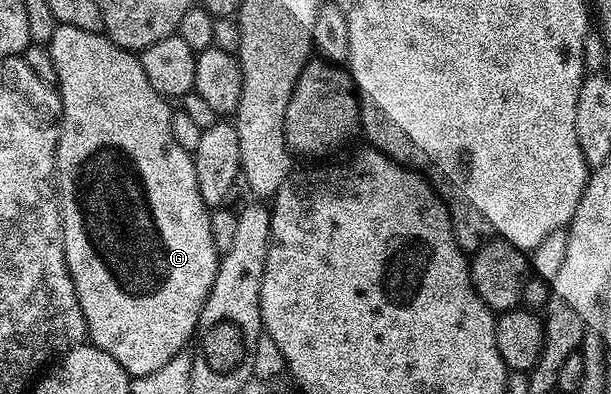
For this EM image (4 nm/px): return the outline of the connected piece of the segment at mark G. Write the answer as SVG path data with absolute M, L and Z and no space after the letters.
M58 24L52 40L47 45L51 58L55 62L57 75L56 89L61 94L61 133L57 139L57 171L55 191L61 206L61 229L63 230L63 250L67 270L71 274L71 282L75 286L75 298L79 298L79 310L83 310L85 331L88 339L99 350L111 354L119 366L136 378L155 374L155 370L167 366L171 358L182 355L186 351L185 343L194 339L199 322L199 314L211 294L211 286L215 282L215 274L219 263L219 253L215 250L215 242L211 242L210 208L203 202L203 194L199 194L199 182L195 182L195 166L193 157L179 142L175 142L175 134L171 134L171 118L174 109L170 101L157 93L147 82L147 74L143 74L140 59L127 49L109 41L109 37L100 32L79 30L75 26Z

